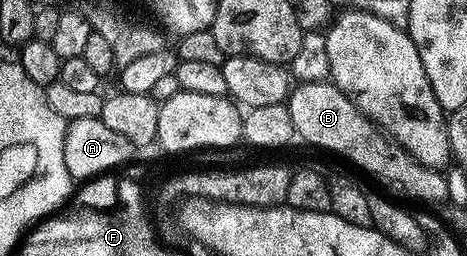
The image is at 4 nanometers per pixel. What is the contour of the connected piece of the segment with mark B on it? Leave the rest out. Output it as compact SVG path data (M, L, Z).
M328 80L300 82L290 92L287 108L293 132L298 138L302 137L309 145L318 145L321 149L330 149L331 152L346 157L351 164L370 173L382 185L382 190L390 189L385 191L394 198L410 197L413 201L422 201L425 204L422 206L425 207L435 207L431 205L450 200L449 179L441 169L432 169L416 161L402 145L374 125L344 91Z

